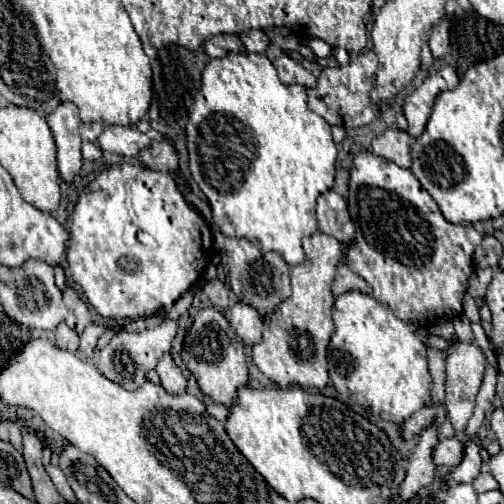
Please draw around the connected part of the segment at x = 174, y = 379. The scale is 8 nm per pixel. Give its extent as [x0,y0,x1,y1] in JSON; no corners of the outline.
[156,354,188,394]

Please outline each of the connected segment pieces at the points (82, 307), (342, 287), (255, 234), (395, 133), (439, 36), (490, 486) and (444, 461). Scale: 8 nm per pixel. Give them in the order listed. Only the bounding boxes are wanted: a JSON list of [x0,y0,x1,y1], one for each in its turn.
[[64,286,92,334],[332,264,372,298],[186,54,336,266],[372,128,414,168],[430,18,450,60],[472,472,498,494],[434,438,464,468]]

